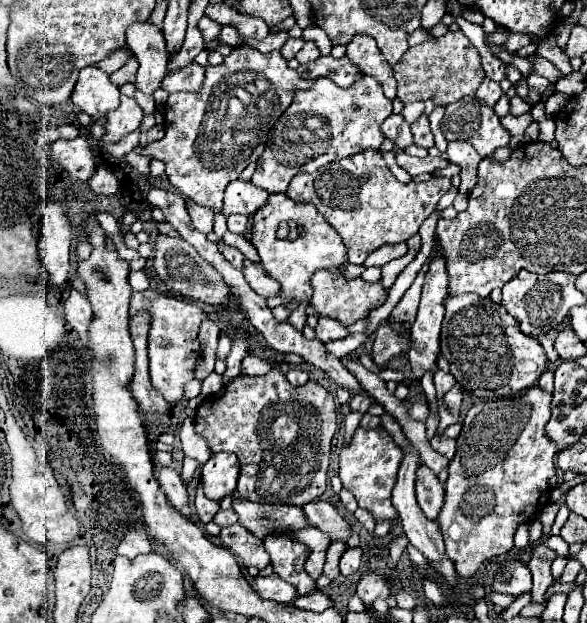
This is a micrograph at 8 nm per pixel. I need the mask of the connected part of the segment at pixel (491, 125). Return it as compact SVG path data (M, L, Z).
M465 96L463 100L457 100L457 102L449 104L447 110L445 110L445 118L441 120L441 130L443 130L447 140L467 140L469 144L475 146L475 150L483 158L491 156L495 148L507 146L509 140L511 140L509 130L503 128L495 110L489 108L487 104L483 104L483 100L479 100L477 96Z

